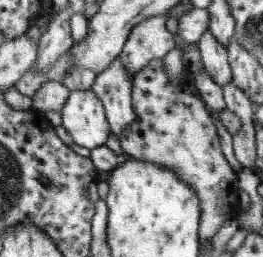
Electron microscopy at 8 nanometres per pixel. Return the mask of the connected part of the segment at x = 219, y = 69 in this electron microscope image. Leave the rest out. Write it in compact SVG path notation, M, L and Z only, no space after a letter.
M210 29L203 33L203 37L197 46L203 66L212 80L219 86L233 82L234 76L228 56L228 48L217 40Z

